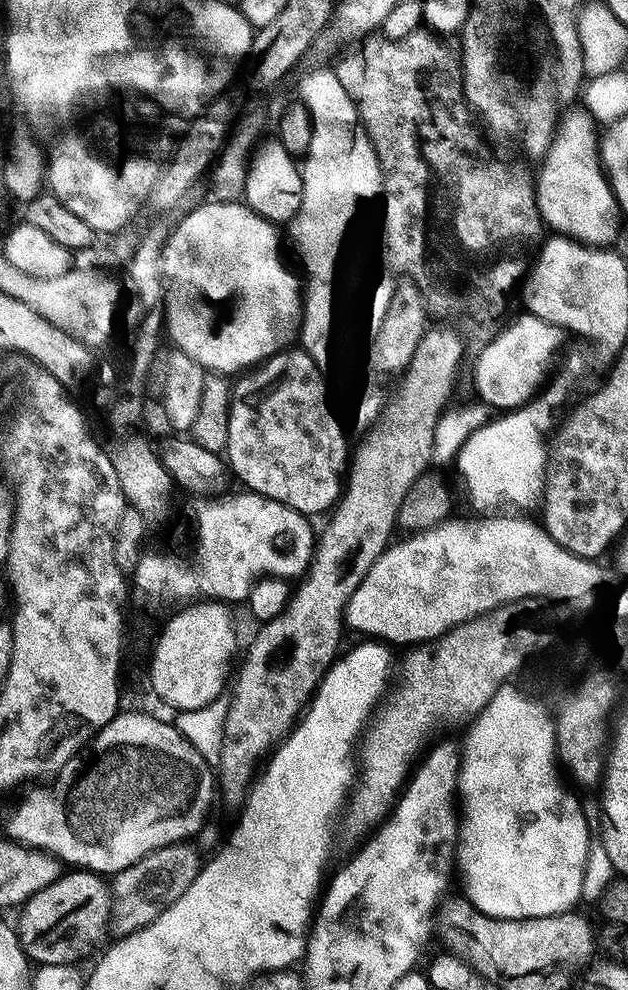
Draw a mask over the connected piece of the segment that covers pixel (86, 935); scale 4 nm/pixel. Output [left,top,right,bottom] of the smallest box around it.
[14,870,112,966]

